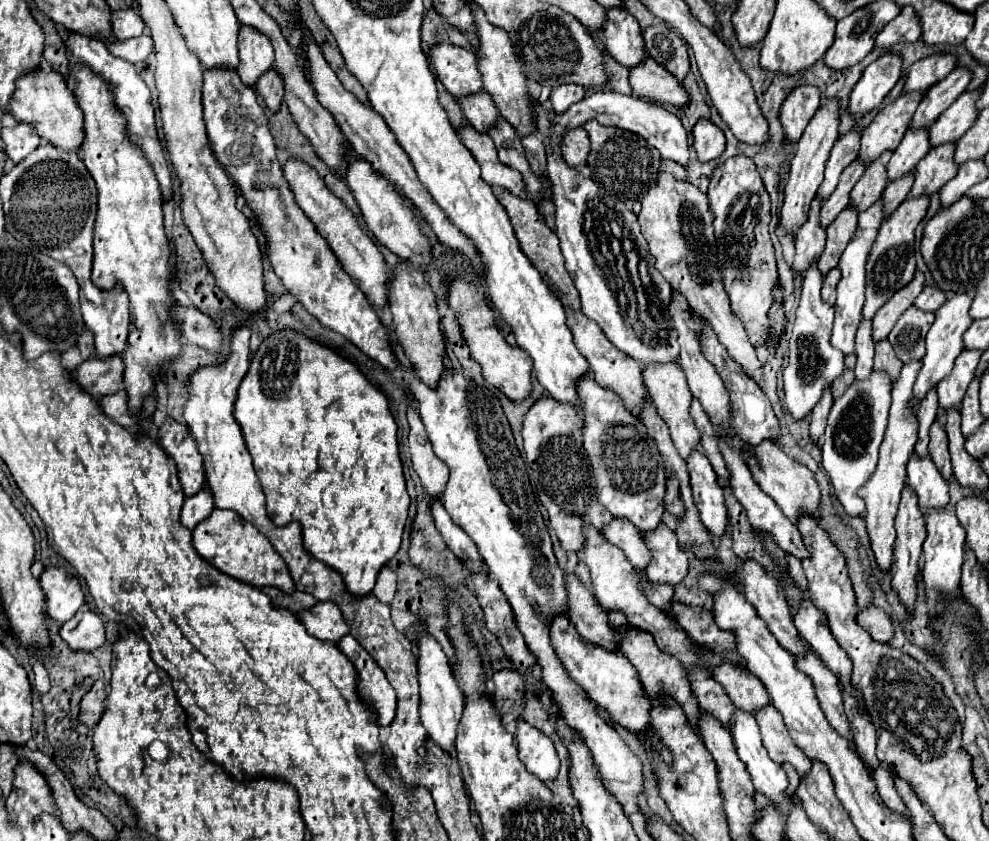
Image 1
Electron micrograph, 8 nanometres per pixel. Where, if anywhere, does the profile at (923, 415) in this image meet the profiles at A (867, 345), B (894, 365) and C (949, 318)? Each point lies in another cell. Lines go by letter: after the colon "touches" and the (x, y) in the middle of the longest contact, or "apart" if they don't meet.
A: apart
B: apart
C: touches (924, 397)

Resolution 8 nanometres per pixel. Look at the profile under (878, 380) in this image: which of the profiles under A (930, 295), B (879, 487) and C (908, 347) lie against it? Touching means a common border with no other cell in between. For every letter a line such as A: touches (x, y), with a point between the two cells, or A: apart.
A: apart
B: touches (877, 452)
C: apart

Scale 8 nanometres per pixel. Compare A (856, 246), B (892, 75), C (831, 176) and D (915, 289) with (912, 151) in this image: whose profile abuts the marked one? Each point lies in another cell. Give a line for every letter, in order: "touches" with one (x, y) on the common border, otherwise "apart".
A: apart
B: apart
C: apart
D: apart

